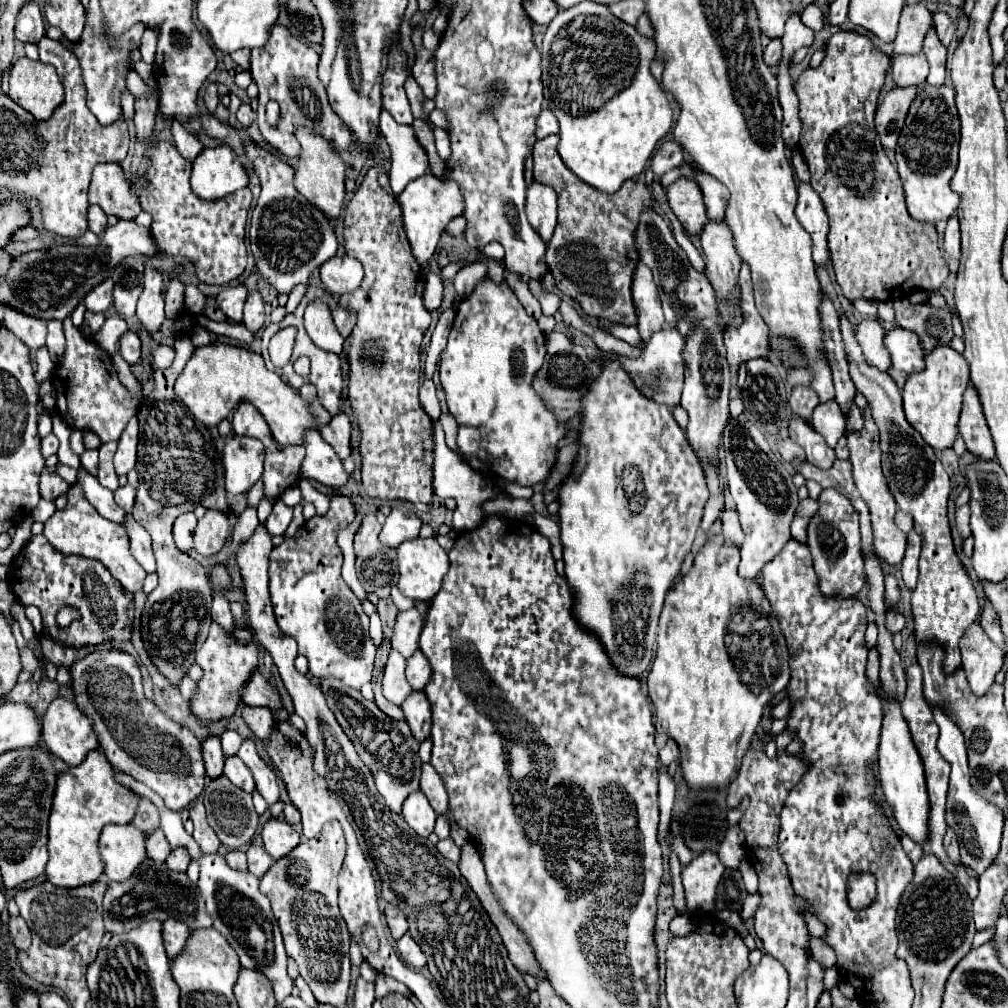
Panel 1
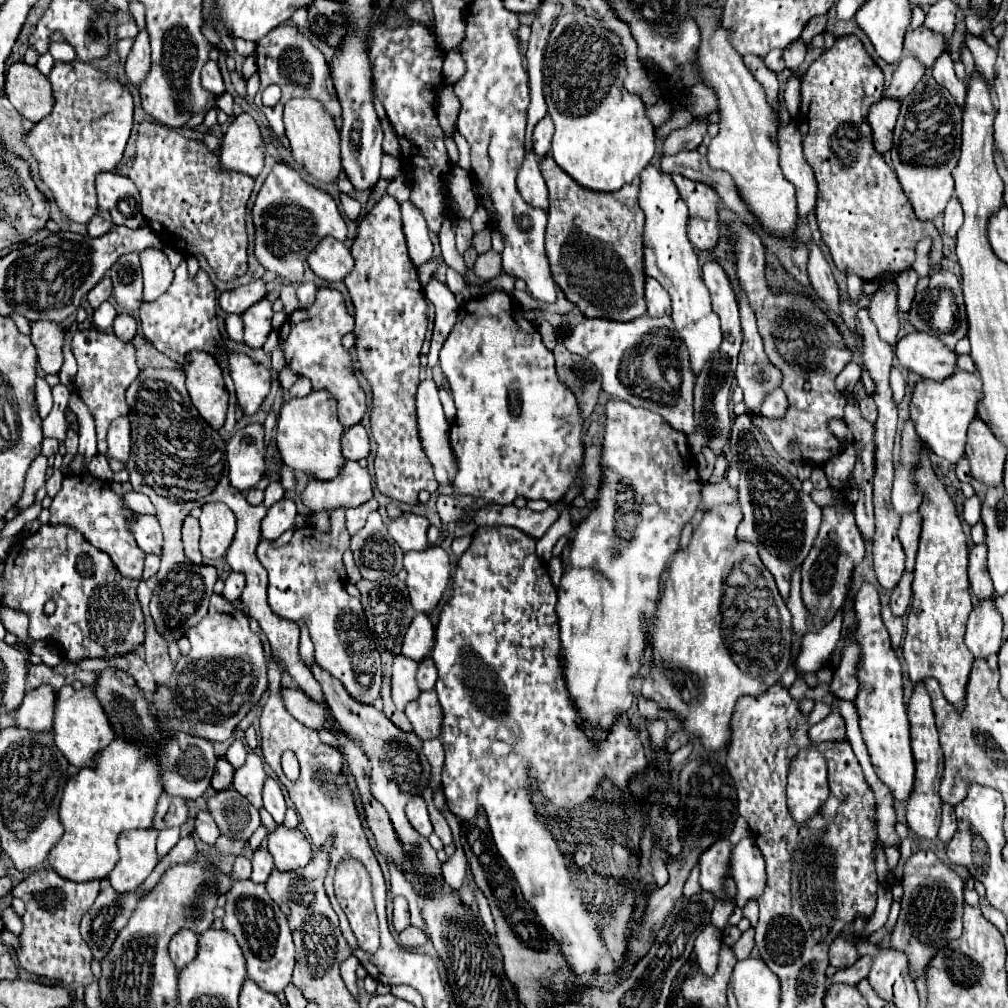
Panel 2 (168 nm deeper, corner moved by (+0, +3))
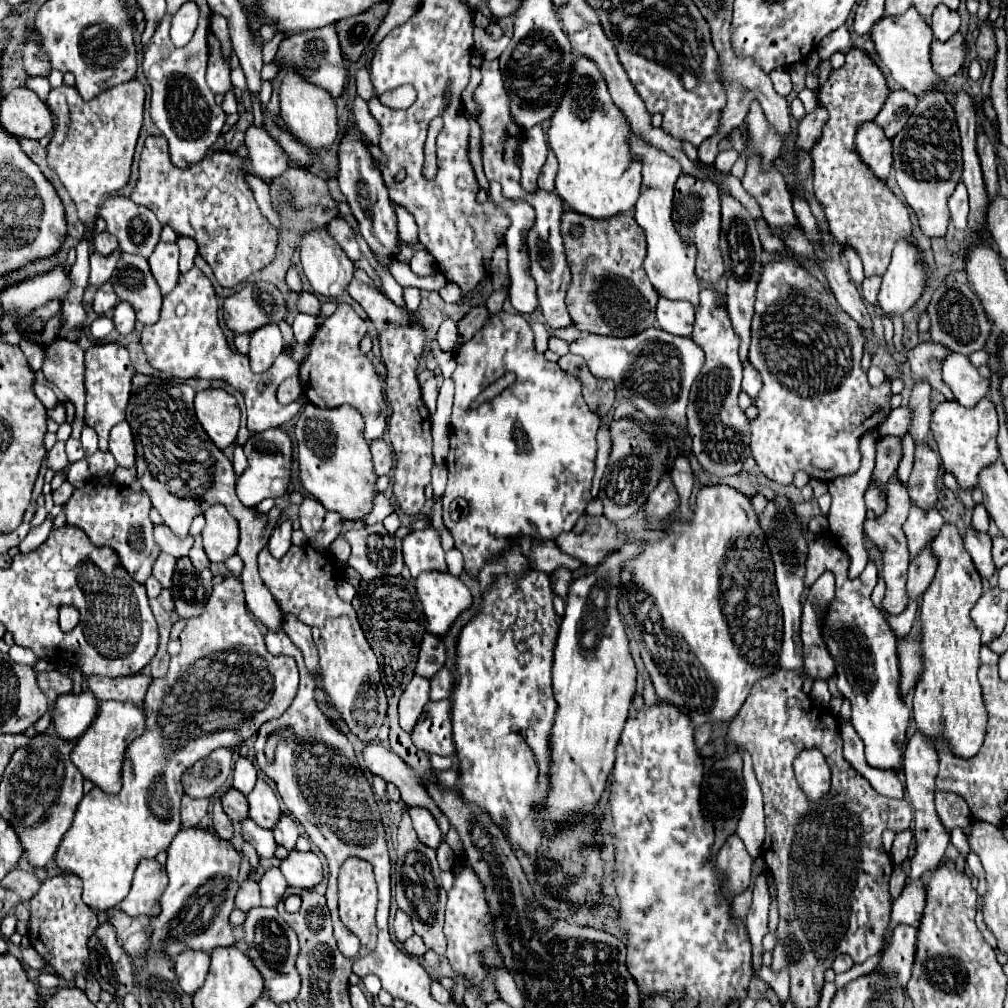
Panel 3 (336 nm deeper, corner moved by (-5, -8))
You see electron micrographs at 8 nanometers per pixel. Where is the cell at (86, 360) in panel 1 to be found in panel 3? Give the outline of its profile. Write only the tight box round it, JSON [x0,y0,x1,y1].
[85,342,135,452]

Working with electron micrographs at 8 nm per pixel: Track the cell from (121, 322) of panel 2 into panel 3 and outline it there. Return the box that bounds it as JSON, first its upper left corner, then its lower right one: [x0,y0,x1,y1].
[113,302,135,336]

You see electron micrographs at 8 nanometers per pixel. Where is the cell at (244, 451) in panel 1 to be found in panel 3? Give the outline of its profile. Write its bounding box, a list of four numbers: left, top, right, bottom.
[237,428,293,506]

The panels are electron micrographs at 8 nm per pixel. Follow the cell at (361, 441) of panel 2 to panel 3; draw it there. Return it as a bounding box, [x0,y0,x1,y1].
[369,438,393,476]

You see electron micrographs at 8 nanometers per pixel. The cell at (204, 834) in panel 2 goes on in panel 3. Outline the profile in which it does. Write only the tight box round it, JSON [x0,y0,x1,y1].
[213,800,233,840]

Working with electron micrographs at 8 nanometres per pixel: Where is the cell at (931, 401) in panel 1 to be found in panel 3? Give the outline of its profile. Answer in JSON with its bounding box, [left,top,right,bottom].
[931,398,999,490]

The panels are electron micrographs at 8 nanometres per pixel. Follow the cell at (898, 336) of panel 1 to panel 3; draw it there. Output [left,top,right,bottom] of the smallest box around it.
[941,352,989,408]

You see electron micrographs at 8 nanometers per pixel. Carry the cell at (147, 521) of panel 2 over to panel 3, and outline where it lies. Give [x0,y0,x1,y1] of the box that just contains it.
[153,552,175,588]

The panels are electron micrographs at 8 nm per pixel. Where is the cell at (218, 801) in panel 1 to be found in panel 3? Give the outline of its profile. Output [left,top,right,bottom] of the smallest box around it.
[241,818,275,858]

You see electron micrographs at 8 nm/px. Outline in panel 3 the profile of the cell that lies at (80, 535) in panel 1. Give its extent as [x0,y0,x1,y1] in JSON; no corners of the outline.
[63,478,159,584]

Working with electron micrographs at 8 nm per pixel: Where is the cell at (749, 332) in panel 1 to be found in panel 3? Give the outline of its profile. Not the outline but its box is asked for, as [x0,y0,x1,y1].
[749,254,891,484]

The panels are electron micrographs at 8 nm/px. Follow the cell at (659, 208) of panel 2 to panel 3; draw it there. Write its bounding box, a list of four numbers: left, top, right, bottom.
[633,136,699,308]

